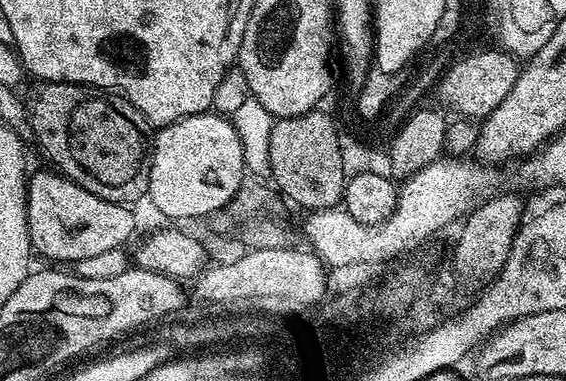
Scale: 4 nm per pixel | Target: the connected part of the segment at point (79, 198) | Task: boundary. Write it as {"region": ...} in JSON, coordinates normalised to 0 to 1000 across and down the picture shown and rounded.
{"region":[[[87,451],[62,465],[58,457],[46,499],[46,572],[62,667],[76,664],[95,690],[129,690],[224,640],[221,633],[237,612],[237,570],[224,541],[191,533],[163,512],[163,501],[148,501],[133,475],[117,472],[108,454]]]}

